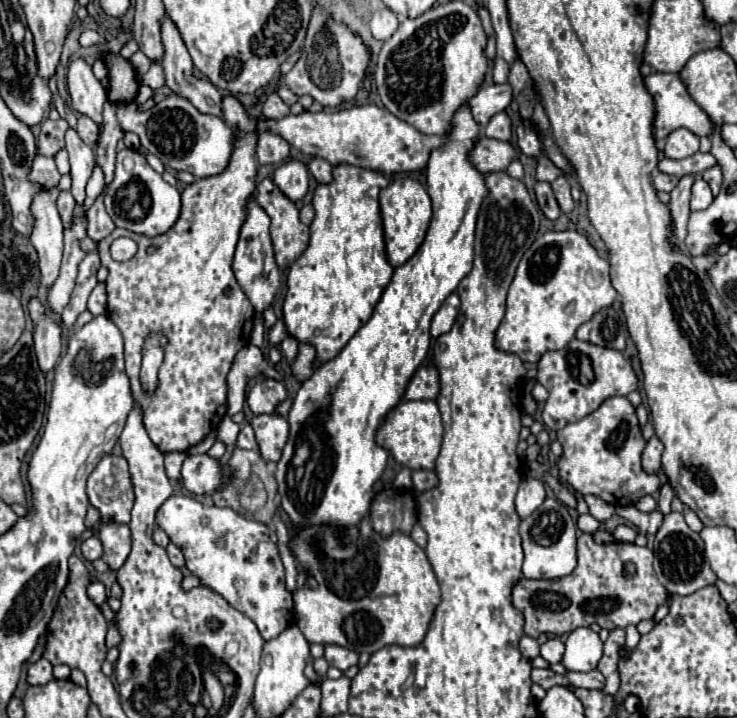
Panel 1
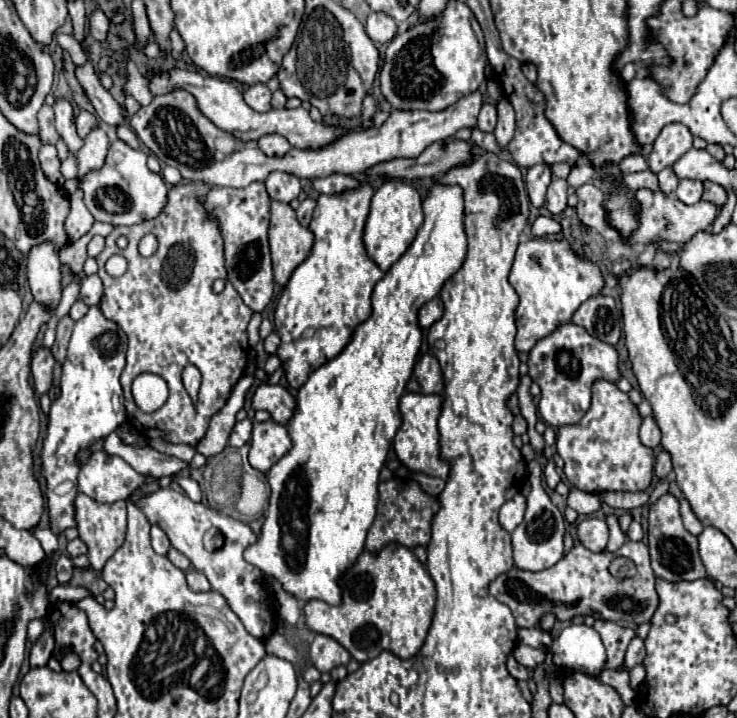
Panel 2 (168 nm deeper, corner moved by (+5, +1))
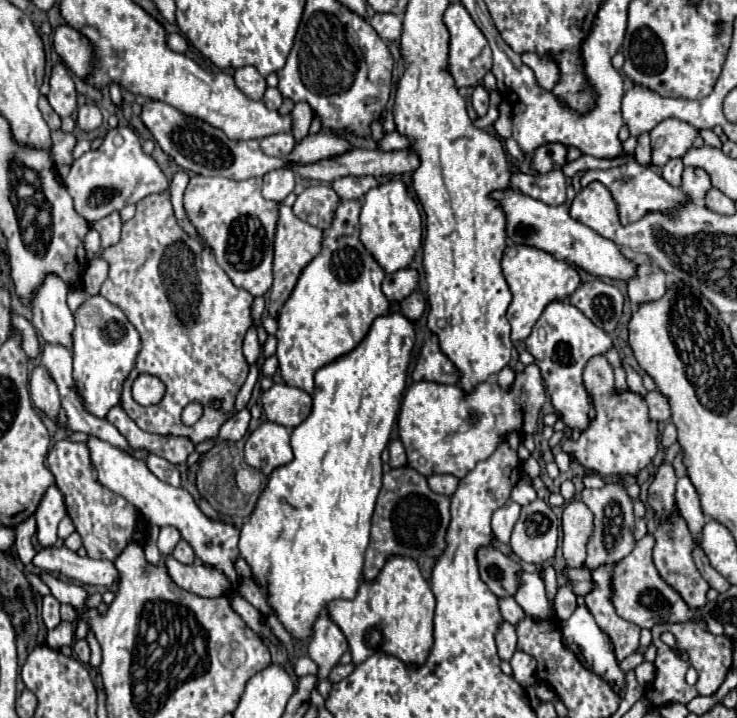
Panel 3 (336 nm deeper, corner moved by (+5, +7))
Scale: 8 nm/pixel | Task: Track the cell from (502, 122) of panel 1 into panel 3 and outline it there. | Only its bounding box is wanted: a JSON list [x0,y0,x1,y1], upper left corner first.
[471,86,489,118]

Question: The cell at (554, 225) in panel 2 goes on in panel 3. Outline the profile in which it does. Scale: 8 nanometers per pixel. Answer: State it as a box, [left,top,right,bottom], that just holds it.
[493,190,637,280]

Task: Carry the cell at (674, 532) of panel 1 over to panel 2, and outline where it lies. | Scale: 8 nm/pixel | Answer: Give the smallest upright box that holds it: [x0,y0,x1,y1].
[649,492,707,582]

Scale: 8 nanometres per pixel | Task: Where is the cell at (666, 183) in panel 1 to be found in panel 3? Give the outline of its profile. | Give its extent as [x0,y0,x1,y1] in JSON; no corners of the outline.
[661,158,683,186]

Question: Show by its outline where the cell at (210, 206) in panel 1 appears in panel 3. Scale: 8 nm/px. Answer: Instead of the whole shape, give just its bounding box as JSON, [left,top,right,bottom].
[101,190,253,444]

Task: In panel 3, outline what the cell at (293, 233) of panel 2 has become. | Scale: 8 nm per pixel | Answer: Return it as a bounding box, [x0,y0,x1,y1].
[269,204,323,318]

